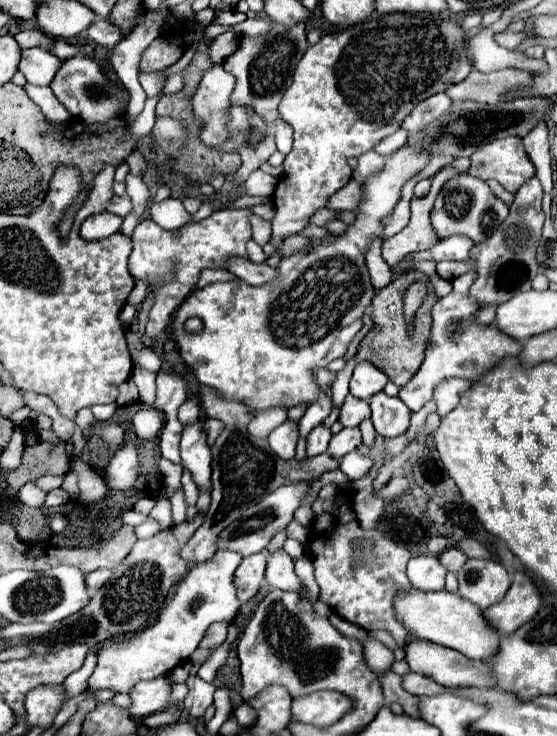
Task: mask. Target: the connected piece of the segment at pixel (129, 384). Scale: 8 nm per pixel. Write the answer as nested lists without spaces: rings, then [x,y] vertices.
[[[126,380],[122,386],[119,386],[119,395],[117,398],[118,406],[125,406],[138,402],[138,390],[132,380]]]

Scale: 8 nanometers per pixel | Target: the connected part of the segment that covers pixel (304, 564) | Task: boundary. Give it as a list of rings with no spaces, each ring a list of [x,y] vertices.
[[[302,556],[302,558],[294,560],[294,564],[296,564],[296,576],[300,578],[300,582],[306,588],[304,592],[308,592],[312,600],[316,596],[320,596],[320,588],[318,588],[316,580],[314,580],[314,564],[312,564],[312,560],[308,556]]]

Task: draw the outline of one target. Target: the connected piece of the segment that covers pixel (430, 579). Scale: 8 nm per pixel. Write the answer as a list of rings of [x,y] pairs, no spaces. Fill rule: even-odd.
[[[416,556],[408,562],[408,580],[420,590],[442,590],[444,574],[446,570],[436,556]]]

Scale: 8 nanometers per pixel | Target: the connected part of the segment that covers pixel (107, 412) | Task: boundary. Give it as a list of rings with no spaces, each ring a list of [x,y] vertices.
[[[108,404],[108,406],[92,406],[90,408],[92,410],[92,414],[96,416],[96,420],[110,420],[112,418],[112,414],[114,414],[114,410],[116,410],[116,404]]]

